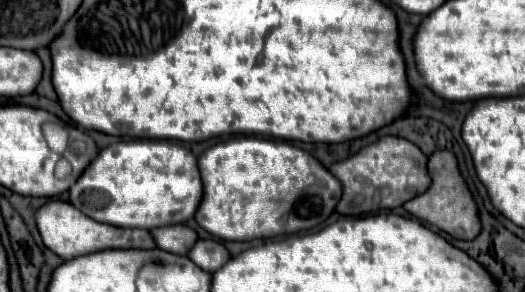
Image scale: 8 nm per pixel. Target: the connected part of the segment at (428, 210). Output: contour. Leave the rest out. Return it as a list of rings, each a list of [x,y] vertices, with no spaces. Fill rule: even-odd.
[[[437,150],[429,156],[429,166],[427,168],[429,168],[429,178],[431,178],[429,190],[415,196],[413,200],[407,200],[403,204],[403,208],[407,212],[411,212],[413,216],[417,216],[419,220],[437,226],[439,230],[447,232],[449,236],[453,236],[457,240],[473,240],[479,234],[481,224],[479,224],[479,216],[477,216],[477,206],[475,206],[473,196],[469,194],[463,178],[461,178],[461,174],[459,174],[455,156],[447,150],[443,150],[443,152]],[[455,174],[457,174],[457,178],[455,178]],[[455,182],[457,182],[457,186],[455,186]],[[465,226],[467,226],[467,234],[463,232]]]

